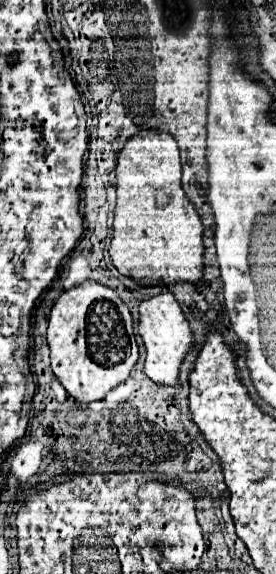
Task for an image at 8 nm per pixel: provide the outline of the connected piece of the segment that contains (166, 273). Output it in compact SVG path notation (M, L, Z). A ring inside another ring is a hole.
M141 131L127 141L117 159L117 209L109 247L113 265L145 287L197 283L203 277L203 251L203 223L181 189L175 139L167 133Z

